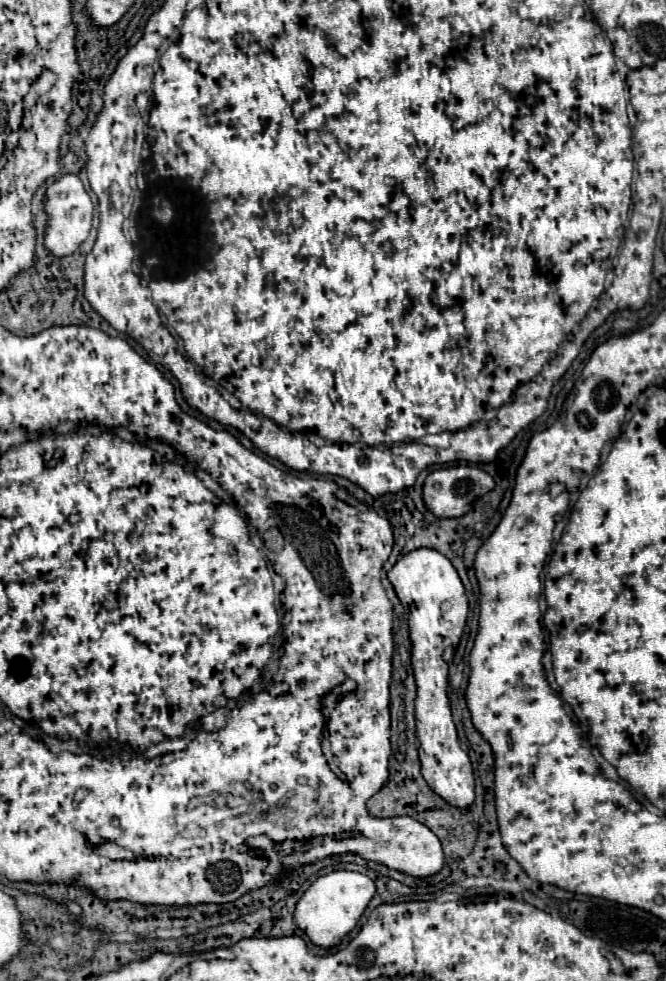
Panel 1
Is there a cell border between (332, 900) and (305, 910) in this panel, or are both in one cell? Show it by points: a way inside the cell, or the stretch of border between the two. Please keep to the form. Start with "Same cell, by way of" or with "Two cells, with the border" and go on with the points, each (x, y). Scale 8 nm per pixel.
Same cell, by way of (323, 901)

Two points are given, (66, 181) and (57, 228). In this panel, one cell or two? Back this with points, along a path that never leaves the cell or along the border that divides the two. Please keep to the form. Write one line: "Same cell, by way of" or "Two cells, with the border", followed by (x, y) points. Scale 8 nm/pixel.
Same cell, by way of (53, 195)

